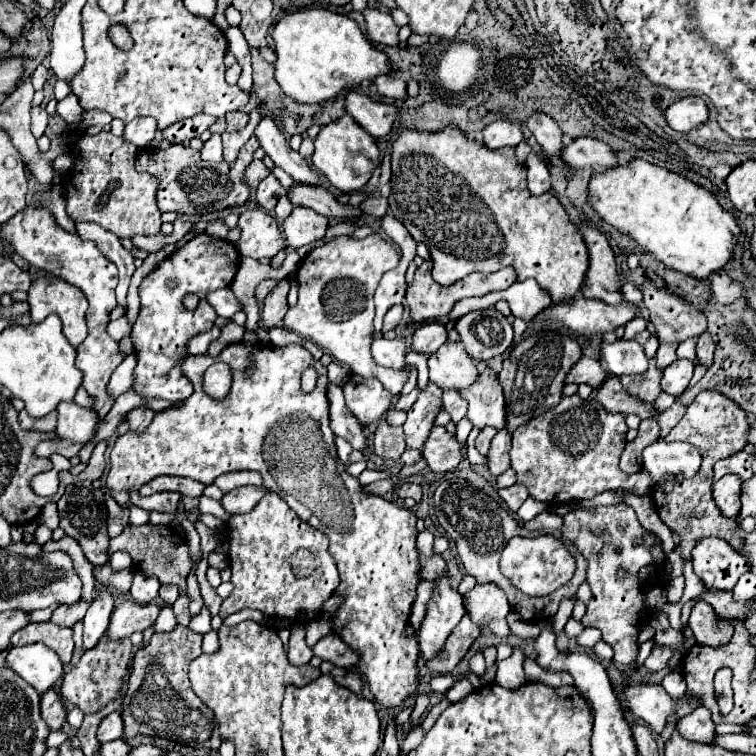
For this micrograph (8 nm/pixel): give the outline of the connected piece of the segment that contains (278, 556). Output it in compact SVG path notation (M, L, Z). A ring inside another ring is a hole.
M268 492L248 514L232 516L226 524L224 536L230 540L234 590L222 602L220 618L242 608L252 608L280 618L292 618L292 612L298 612L296 620L306 624L318 618L324 602L340 584L336 562L328 552L328 536L302 522L280 496L274 496L274 492ZM298 548L318 552L318 566L308 578L296 578L290 568L290 556L298 552Z

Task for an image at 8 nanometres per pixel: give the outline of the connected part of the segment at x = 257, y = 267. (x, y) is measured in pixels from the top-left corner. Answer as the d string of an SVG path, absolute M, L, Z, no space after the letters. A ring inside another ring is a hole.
M297 251L287 254L286 260L279 269L272 268L270 264L262 264L258 260L252 260L252 258L240 260L240 270L236 272L236 278L232 280L230 288L236 294L236 298L240 300L242 310L246 312L246 330L254 330L258 340L264 344L268 344L270 338L268 338L268 328L260 326L260 306L256 304L254 288L262 280L285 278L298 269L301 261Z

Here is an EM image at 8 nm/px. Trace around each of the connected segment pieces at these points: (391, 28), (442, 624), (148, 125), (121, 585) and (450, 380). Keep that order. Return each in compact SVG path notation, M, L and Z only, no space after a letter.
M366 8L364 18L366 18L370 40L374 40L378 44L386 44L386 46L400 44L400 38L398 38L400 28L396 26L396 22L392 20L392 16L388 12L382 12L378 8Z
M438 576L426 606L426 616L418 630L418 644L424 660L432 660L442 650L454 624L458 624L464 614L462 594L450 588L448 576Z
M140 116L134 122L126 124L124 140L132 142L138 148L144 148L154 140L154 134L156 134L156 120L148 118L148 116L144 116L144 118Z
M110 564L96 566L96 568L94 568L94 578L96 578L102 586L106 586L106 588L116 588L116 590L120 590L120 592L128 592L128 590L130 590L132 576L134 576L134 570L132 570L132 568L112 570Z
M462 342L442 344L438 352L428 356L428 370L430 382L444 390L462 390L470 386L478 376L478 368L464 350Z

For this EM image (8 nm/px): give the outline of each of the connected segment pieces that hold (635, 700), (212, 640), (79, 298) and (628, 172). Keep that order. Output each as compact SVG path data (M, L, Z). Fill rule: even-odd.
M640 684L640 686L628 686L626 692L626 704L632 714L646 720L652 730L664 730L668 716L672 714L676 720L690 714L698 706L702 706L698 696L682 696L672 698L662 684Z
M208 632L204 634L204 644L202 644L202 650L206 654L212 654L212 652L218 652L220 648L220 640L218 640L218 634L216 632Z
M40 276L32 282L30 290L28 290L28 304L30 304L30 316L32 322L42 322L46 316L50 314L58 314L62 324L64 324L64 336L68 338L68 342L72 346L78 346L86 336L88 336L88 328L86 328L86 310L88 310L88 300L84 296L84 292L56 276Z
M576 138L562 150L562 160L572 168L592 168L602 172L594 174L590 180L588 204L604 222L632 236L646 252L664 262L666 268L696 280L706 280L730 262L740 236L740 226L702 186L638 158L628 166L618 166L616 152L596 138Z

